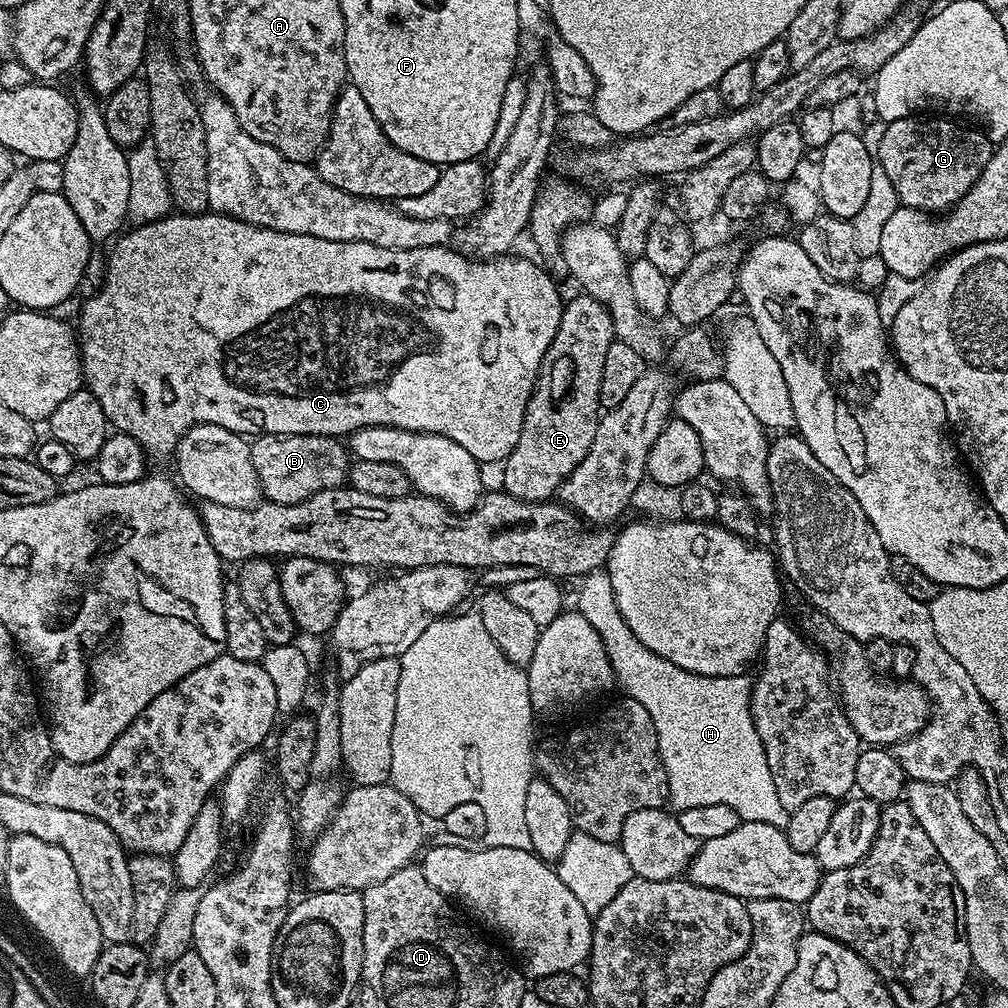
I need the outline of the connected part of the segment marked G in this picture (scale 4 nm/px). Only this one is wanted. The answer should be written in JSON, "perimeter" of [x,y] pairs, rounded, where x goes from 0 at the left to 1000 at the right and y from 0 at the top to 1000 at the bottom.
{"perimeter":[[[904,113],[894,119],[880,120],[876,124],[873,144],[867,147],[867,155],[879,169],[896,205],[929,212],[947,204],[962,185],[970,181],[978,161],[982,161],[986,145],[971,126],[957,125],[940,117],[909,118],[913,117]]]}

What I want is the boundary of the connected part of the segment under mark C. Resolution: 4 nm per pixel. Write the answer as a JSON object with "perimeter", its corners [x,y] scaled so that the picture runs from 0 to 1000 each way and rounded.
{"perimeter":[[[209,208],[199,213],[167,212],[162,217],[140,221],[135,224],[132,230],[125,230],[114,239],[114,242],[116,241],[115,247],[112,248],[111,255],[107,258],[107,271],[103,274],[103,287],[96,294],[89,295],[84,300],[83,307],[80,310],[78,307],[77,338],[79,352],[82,354],[82,376],[85,378],[85,385],[100,400],[106,420],[116,430],[132,433],[137,439],[142,441],[146,451],[151,454],[153,452],[170,453],[175,447],[175,438],[180,437],[184,429],[193,421],[215,421],[224,427],[245,431],[250,435],[259,431],[304,431],[305,433],[341,435],[357,425],[391,424],[398,425],[401,428],[441,432],[442,435],[454,438],[459,445],[464,446],[470,455],[475,458],[481,458],[481,456],[499,457],[501,453],[506,451],[515,435],[516,425],[519,423],[520,409],[524,405],[528,376],[530,376],[530,371],[534,369],[536,360],[539,358],[537,348],[544,342],[546,330],[555,321],[561,304],[561,299],[556,298],[556,290],[552,287],[553,279],[536,262],[534,264],[530,259],[519,258],[516,254],[510,254],[511,252],[494,254],[492,257],[469,257],[458,253],[458,251],[449,250],[444,244],[395,248],[394,246],[371,244],[367,240],[359,240],[358,238],[324,238],[323,236],[312,236],[311,234],[297,234],[296,232],[284,232],[267,226],[253,226],[250,222],[234,218],[230,214],[217,213]]]}

